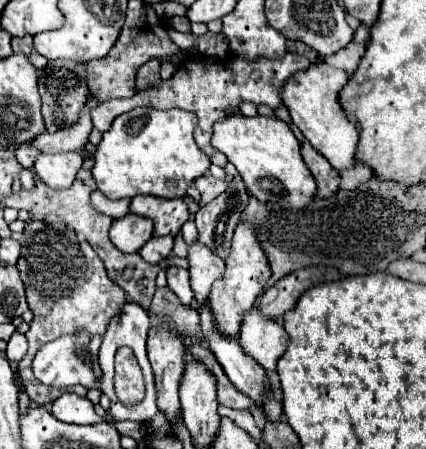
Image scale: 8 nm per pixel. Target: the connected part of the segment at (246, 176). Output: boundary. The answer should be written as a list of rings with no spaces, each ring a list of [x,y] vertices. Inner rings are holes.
[[[241,113],[223,117],[215,123],[211,145],[235,165],[249,193],[259,201],[279,203],[283,209],[309,205],[315,197],[315,179],[309,175],[301,159],[301,145],[291,127],[277,117],[245,117]]]

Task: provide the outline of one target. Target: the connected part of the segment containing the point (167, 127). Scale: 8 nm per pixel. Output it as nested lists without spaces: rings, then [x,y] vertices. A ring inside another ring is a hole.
[[[137,107],[119,115],[111,129],[103,133],[95,149],[95,165],[91,169],[95,185],[109,199],[123,199],[135,195],[155,195],[163,199],[185,197],[187,187],[209,171],[207,155],[197,149],[193,129],[197,121],[193,113],[179,109],[143,109]]]

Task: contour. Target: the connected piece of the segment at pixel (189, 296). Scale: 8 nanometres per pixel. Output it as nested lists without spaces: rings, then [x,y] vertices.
[[[167,267],[167,281],[169,289],[181,299],[183,305],[193,305],[193,291],[189,285],[189,271],[181,267]]]

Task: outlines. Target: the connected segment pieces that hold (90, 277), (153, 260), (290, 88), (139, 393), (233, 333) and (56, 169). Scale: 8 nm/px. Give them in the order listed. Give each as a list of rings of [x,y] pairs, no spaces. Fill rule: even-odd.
[[[27,221],[23,235],[21,235],[21,257],[17,261],[17,269],[21,273],[21,281],[25,283],[29,309],[35,313],[35,317],[31,321],[31,329],[25,333],[27,341],[29,341],[29,351],[23,357],[23,361],[19,361],[19,375],[23,377],[27,395],[37,405],[53,403],[63,393],[85,395],[87,389],[81,385],[67,387],[67,389],[65,387],[63,389],[45,387],[43,383],[39,383],[35,379],[35,375],[31,371],[31,361],[33,361],[35,353],[41,349],[41,345],[45,345],[47,341],[53,341],[61,335],[67,335],[67,333],[73,335],[79,331],[87,331],[91,337],[95,337],[95,335],[103,337],[107,325],[111,323],[111,319],[117,315],[117,311],[127,301],[125,291],[109,279],[106,269],[103,267],[103,261],[91,249],[91,245],[81,243],[69,227],[63,227],[57,223]],[[67,279],[71,279],[73,283],[83,281],[83,285],[79,285],[79,289],[67,289],[67,285],[73,287],[73,283],[71,281],[67,283]],[[65,289],[67,289],[67,297],[63,297]]]
[[[167,235],[167,237],[151,237],[139,253],[147,263],[157,265],[171,255],[171,249],[173,249],[173,237]]]
[[[317,63],[287,79],[281,91],[281,101],[287,107],[293,125],[337,171],[345,171],[355,165],[355,149],[359,141],[355,125],[351,125],[345,117],[339,103],[339,91],[347,85],[347,81],[349,75],[343,69],[331,67],[329,63]]]
[[[120,347],[115,356],[115,391],[123,403],[139,403],[145,393],[143,375],[133,354],[127,347]]]
[[[239,223],[233,235],[233,245],[231,245],[231,253],[227,257],[227,269],[225,275],[215,281],[213,289],[211,289],[211,297],[209,297],[209,305],[211,305],[211,313],[213,313],[213,323],[215,329],[223,335],[223,337],[237,337],[241,323],[243,323],[243,315],[247,311],[251,311],[251,307],[255,305],[257,297],[265,291],[265,283],[271,277],[271,269],[267,265],[267,257],[255,237],[253,227],[249,227],[247,223]]]
[[[81,151],[57,153],[57,155],[41,153],[35,159],[33,169],[37,177],[51,189],[67,189],[75,181],[75,175],[81,169],[81,165],[83,165]]]

